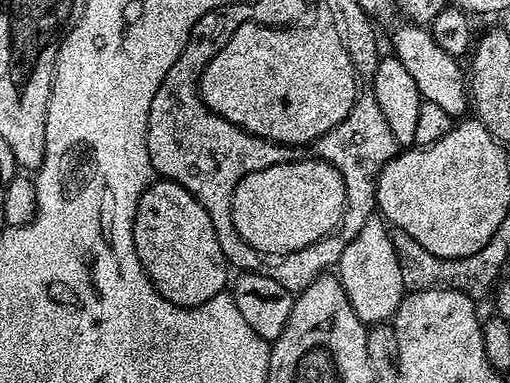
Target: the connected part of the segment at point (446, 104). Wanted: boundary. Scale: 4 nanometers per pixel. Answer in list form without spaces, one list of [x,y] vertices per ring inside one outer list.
[[[401,23],[393,33],[392,52],[407,67],[411,79],[415,79],[415,87],[419,87],[422,98],[438,107],[443,107],[454,119],[460,118],[467,109],[467,77],[463,65],[458,58],[447,55],[443,47],[435,43],[432,32],[428,28],[412,23]]]

